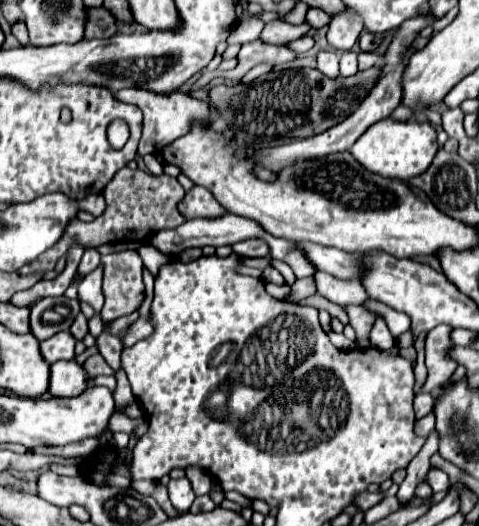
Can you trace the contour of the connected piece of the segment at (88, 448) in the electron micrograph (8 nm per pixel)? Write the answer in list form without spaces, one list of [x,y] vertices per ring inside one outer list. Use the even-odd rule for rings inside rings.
[[[95,438],[77,442],[77,444],[65,444],[65,446],[49,446],[49,448],[35,448],[35,452],[41,454],[57,454],[57,456],[91,456],[97,452],[99,442]]]

